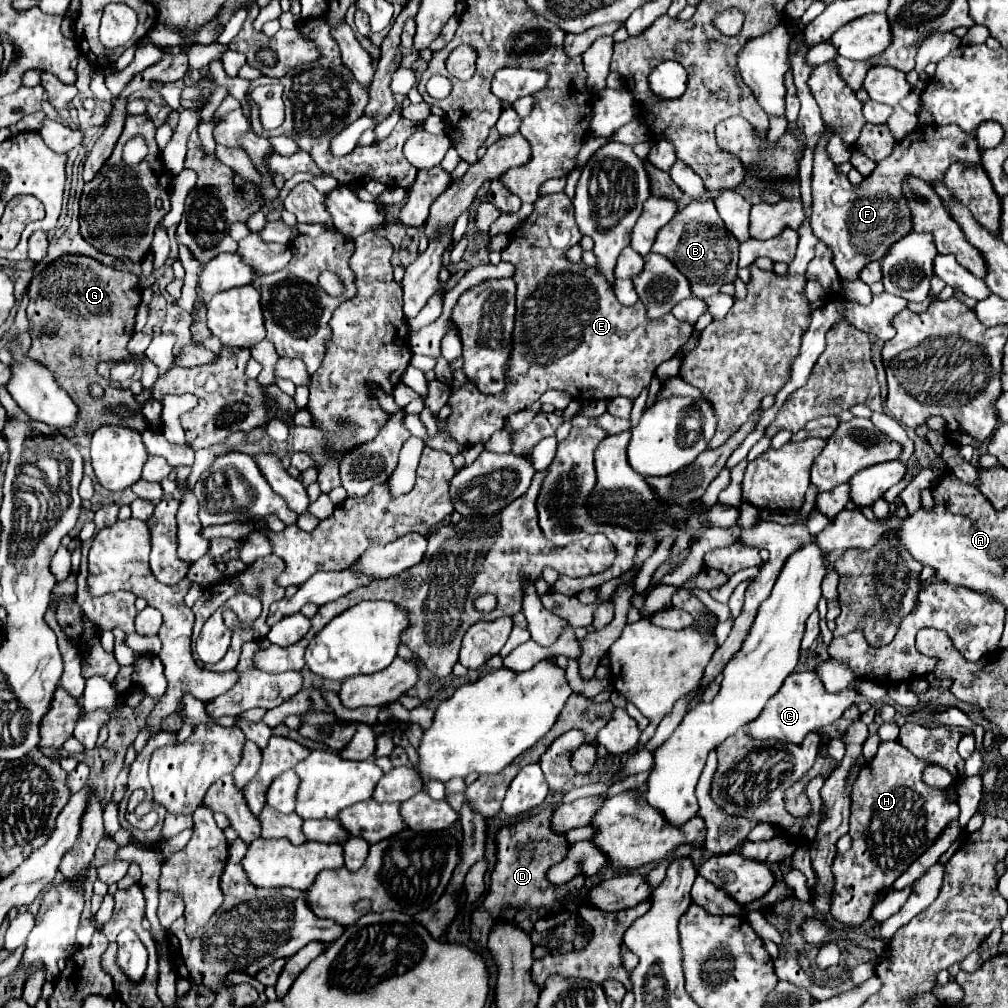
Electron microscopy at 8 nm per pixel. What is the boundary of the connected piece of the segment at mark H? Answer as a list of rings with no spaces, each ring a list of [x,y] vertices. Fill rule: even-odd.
[[[881,742],[877,756],[857,774],[851,790],[853,846],[833,860],[835,894],[831,914],[843,926],[857,926],[869,918],[871,908],[893,882],[921,856],[941,830],[959,816],[957,802],[947,802],[945,792],[923,784],[921,772],[927,764],[915,758],[899,742]]]

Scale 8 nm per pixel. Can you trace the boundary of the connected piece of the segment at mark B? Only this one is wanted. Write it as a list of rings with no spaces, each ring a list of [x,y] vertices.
[[[711,200],[689,202],[685,208],[681,208],[673,220],[659,230],[653,252],[667,256],[683,274],[687,274],[693,296],[701,300],[717,294],[723,284],[735,282],[737,278],[739,242],[735,236],[731,236],[731,232],[727,232]]]

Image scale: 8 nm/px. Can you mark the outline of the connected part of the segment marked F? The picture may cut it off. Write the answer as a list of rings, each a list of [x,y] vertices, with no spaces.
[[[927,126],[917,128],[901,142],[895,144],[893,154],[875,166],[875,170],[859,184],[851,184],[845,174],[837,172],[835,164],[829,160],[825,152],[825,144],[831,136],[831,130],[825,130],[825,136],[815,148],[813,162],[813,212],[809,224],[815,236],[827,244],[833,252],[833,264],[839,272],[841,282],[859,280],[859,272],[875,260],[883,260],[887,256],[887,248],[895,244],[895,240],[905,238],[913,232],[911,228],[911,208],[907,208],[907,200],[903,200],[903,180],[907,176],[921,178],[929,186],[941,184],[943,172],[955,162],[975,166],[981,164],[981,152],[975,136],[967,136],[961,128],[951,126]]]

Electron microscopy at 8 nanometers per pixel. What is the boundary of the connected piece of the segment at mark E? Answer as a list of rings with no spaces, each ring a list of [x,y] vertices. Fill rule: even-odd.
[[[557,192],[557,194],[549,194],[549,196],[539,198],[539,200],[534,203],[533,214],[531,214],[515,232],[511,232],[511,236],[509,236],[509,246],[501,252],[501,260],[503,260],[503,262],[511,262],[511,264],[515,266],[513,280],[515,280],[515,284],[517,284],[517,316],[515,316],[513,354],[511,354],[511,360],[509,360],[511,370],[509,370],[509,374],[507,374],[507,388],[505,388],[501,394],[497,394],[497,396],[487,396],[487,394],[481,394],[481,392],[475,388],[475,384],[469,380],[469,382],[467,382],[465,386],[461,386],[459,390],[451,390],[451,396],[449,396],[449,402],[447,402],[447,404],[453,408],[453,414],[447,418],[447,430],[449,430],[449,434],[451,434],[459,444],[487,442],[489,436],[491,436],[493,432],[497,432],[497,430],[501,430],[501,428],[505,426],[505,418],[507,418],[509,414],[513,414],[513,412],[517,412],[517,410],[523,410],[525,406],[537,402],[539,396],[545,394],[547,390],[561,390],[561,392],[567,392],[567,394],[571,394],[571,396],[573,396],[575,400],[579,400],[579,402],[611,400],[611,398],[617,398],[617,396],[627,396],[627,398],[635,400],[635,398],[641,394],[641,390],[649,386],[651,376],[655,374],[655,368],[657,368],[661,362],[669,360],[669,358],[671,358],[671,356],[689,340],[691,330],[693,330],[691,324],[677,320],[673,314],[663,316],[663,320],[647,320],[643,302],[637,302],[635,306],[629,306],[629,308],[621,306],[621,304],[617,302],[617,298],[615,298],[611,286],[607,284],[607,280],[603,280],[603,276],[599,276],[599,270],[589,268],[587,264],[573,264],[573,262],[569,262],[569,260],[567,260],[567,250],[569,250],[571,246],[579,244],[581,238],[583,238],[583,234],[579,232],[579,228],[577,228],[577,224],[575,224],[575,218],[573,218],[573,204],[571,204],[571,198],[569,198],[565,192]],[[553,230],[565,230],[565,250],[553,244],[553,240],[551,240],[551,236],[553,236],[551,232],[553,232]]]

